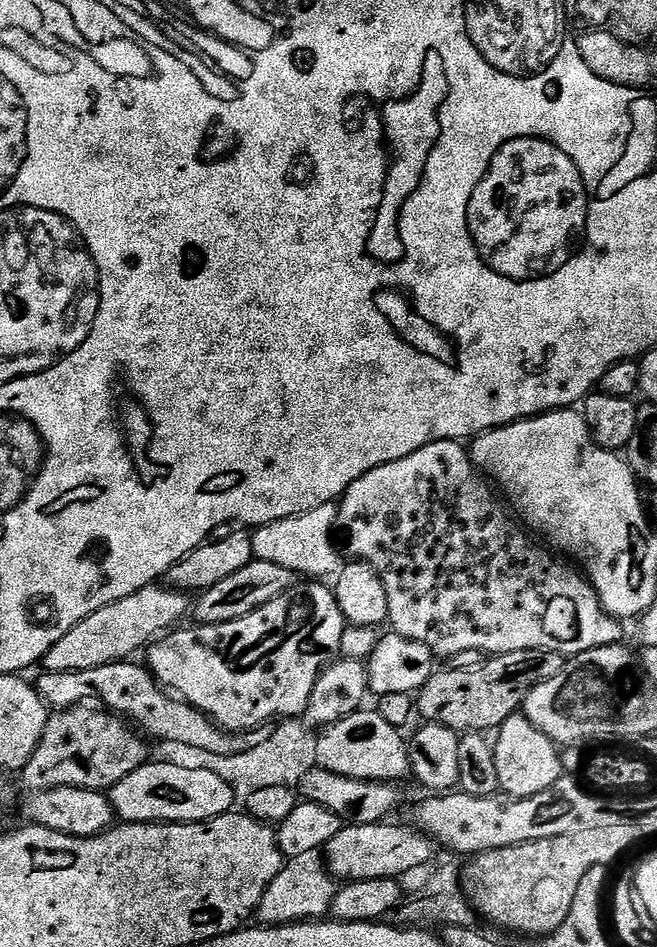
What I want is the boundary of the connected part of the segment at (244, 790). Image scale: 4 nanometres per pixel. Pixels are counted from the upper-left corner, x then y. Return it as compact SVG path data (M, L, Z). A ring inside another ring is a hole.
M296 718L281 721L279 724L281 725L261 742L236 755L214 754L181 741L160 740L151 745L150 756L155 763L185 767L186 770L209 770L231 785L237 799L245 800L250 794L262 788L287 785L298 780L309 769L315 767L317 742L315 733L303 721Z

